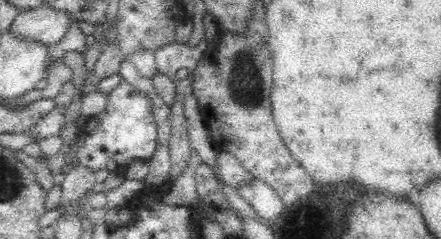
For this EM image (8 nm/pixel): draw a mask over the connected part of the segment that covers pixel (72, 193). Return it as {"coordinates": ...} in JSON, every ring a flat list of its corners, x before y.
{"coordinates":[[84,165,65,169,65,180,61,186,59,206,68,206,79,200,96,184,95,173]]}

